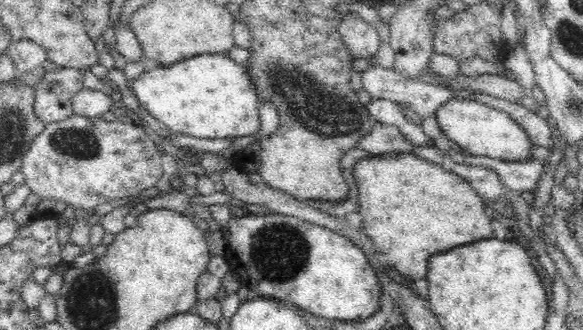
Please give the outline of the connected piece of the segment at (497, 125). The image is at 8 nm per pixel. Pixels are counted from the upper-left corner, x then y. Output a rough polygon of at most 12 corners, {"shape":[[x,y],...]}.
{"shape":[[468,99],[435,113],[442,133],[477,156],[530,159],[508,113]]}

